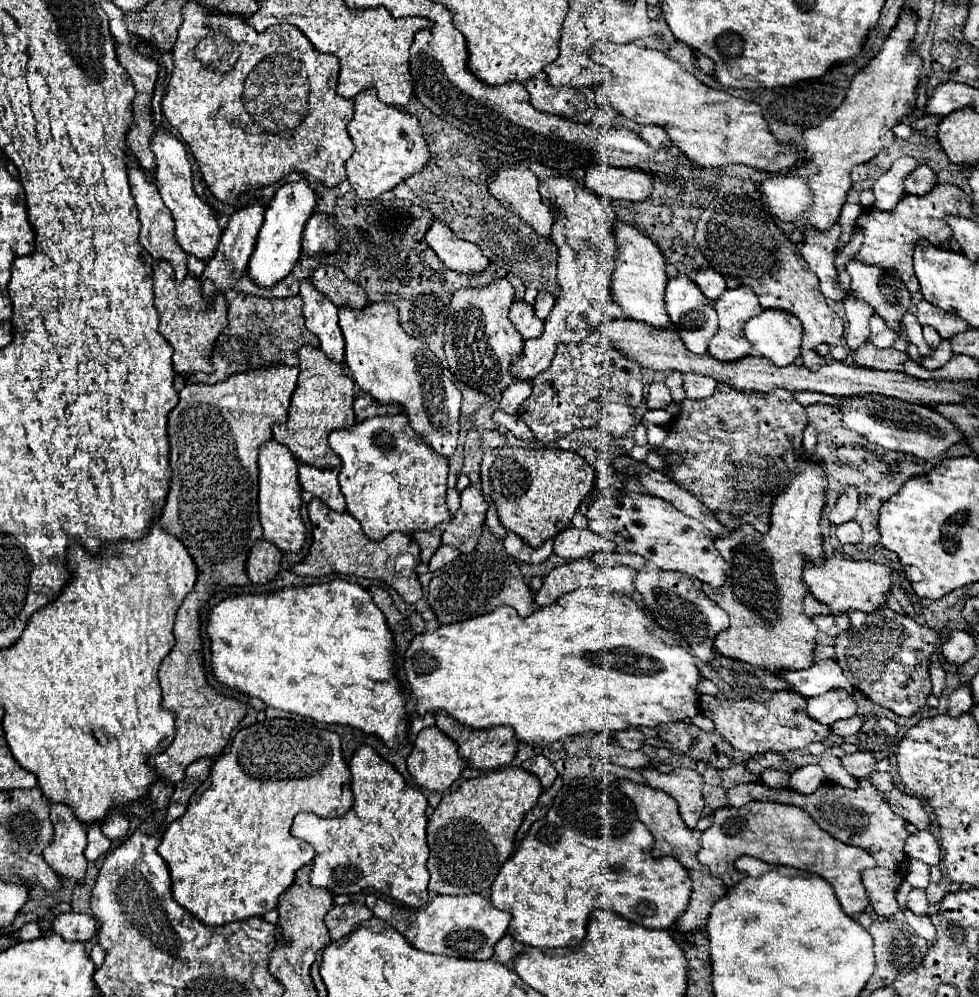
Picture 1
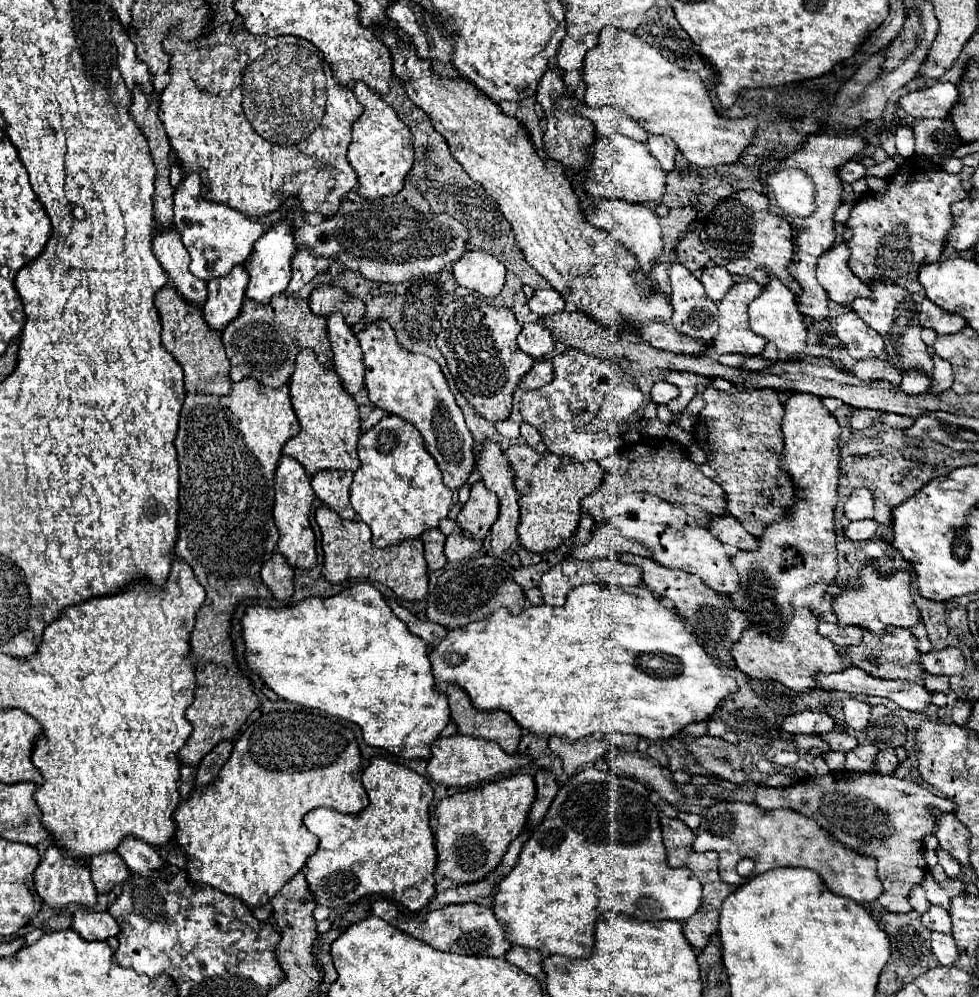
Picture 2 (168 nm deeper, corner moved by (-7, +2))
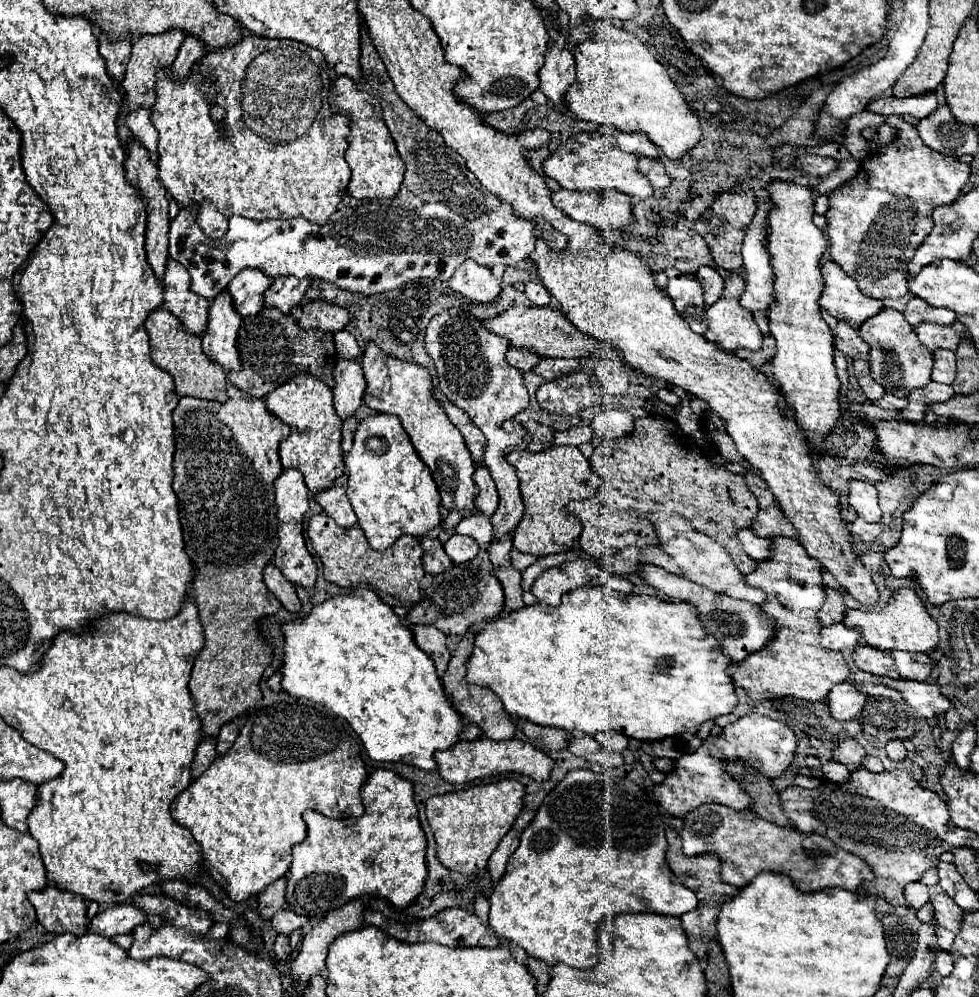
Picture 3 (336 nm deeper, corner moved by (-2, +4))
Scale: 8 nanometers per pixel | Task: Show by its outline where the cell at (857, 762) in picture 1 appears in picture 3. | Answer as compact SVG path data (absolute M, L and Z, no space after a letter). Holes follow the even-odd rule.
M899 739L889 741L887 747L885 747L885 751L887 751L889 759L893 759L893 761L903 761L907 757L907 749L905 749L903 741L899 741Z

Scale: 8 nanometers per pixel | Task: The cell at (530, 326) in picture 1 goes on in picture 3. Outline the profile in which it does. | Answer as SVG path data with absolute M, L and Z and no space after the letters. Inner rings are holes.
M509 349L507 363L525 373L525 371L531 371L539 363L539 357L531 357L531 353L519 353L519 349Z

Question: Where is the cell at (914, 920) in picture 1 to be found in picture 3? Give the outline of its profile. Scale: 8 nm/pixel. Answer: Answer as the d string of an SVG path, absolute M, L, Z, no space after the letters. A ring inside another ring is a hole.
M937 953L937 959L935 959L935 969L937 969L937 973L941 975L941 977L947 977L947 975L951 975L951 971L953 971L953 957L949 955L949 953Z

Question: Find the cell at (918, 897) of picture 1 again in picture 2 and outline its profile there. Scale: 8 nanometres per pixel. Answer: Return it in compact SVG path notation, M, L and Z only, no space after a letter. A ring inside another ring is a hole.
M930 905L930 909L922 915L922 923L930 931L940 931L940 933L950 933L950 927L952 927L948 911L938 905Z

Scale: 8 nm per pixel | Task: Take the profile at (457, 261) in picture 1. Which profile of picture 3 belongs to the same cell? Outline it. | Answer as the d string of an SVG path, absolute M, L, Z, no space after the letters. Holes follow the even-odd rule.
M467 259L463 261L447 285L477 303L491 303L501 291L501 281L491 273L491 269Z

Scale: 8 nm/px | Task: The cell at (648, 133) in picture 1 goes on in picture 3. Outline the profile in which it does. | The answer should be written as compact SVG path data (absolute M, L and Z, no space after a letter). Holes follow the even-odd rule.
M641 157L641 159L639 159L639 173L649 179L649 183L651 183L653 189L663 189L663 187L667 187L669 181L671 181L671 179L667 177L661 161L651 161L651 159Z

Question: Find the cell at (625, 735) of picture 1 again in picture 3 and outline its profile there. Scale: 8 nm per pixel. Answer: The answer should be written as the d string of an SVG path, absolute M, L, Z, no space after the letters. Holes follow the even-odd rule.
M603 731L603 733L595 733L593 739L607 749L615 749L615 751L623 751L627 747L627 737L623 733L615 733L615 731Z

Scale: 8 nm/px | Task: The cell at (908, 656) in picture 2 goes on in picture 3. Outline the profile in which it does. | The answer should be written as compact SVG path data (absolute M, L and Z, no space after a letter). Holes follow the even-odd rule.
M859 645L857 651L853 653L853 661L865 673L899 679L895 663L891 661L891 657L887 657L887 651L879 651L869 645Z

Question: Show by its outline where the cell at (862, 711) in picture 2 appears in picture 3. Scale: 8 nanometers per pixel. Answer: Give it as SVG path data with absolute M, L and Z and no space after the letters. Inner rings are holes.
M839 683L831 689L831 695L829 695L829 709L831 709L831 715L835 719L841 719L841 721L847 721L847 719L855 719L855 715L863 709L863 703L865 703L865 693L857 687L857 685L851 685L851 683Z

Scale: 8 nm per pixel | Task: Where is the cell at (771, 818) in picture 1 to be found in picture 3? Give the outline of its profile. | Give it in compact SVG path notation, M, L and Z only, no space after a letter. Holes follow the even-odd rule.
M717 803L701 805L683 817L683 829L679 835L683 839L683 855L697 857L703 853L715 853L721 861L721 879L739 889L749 885L751 879L761 871L791 877L795 887L803 893L823 891L829 887L857 891L865 879L875 877L861 857L839 849L831 839L815 833L799 833L777 827L761 819L751 809L735 811Z

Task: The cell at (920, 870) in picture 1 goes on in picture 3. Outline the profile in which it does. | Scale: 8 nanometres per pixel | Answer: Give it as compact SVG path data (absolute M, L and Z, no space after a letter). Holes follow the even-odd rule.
M941 893L933 899L933 907L935 907L935 919L939 919L937 923L953 933L959 933L963 925L963 911L955 905L955 901L951 901L951 897Z

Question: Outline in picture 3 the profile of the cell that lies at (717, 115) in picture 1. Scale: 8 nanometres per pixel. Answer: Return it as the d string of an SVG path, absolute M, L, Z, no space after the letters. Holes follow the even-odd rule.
M591 19L587 23L591 29L591 37L579 43L573 51L575 55L575 71L577 79L567 89L563 101L569 113L573 113L577 119L591 121L597 125L609 125L615 129L621 129L625 133L645 133L669 159L681 159L691 147L695 147L701 139L701 127L699 119L691 109L687 109L687 101L683 101L683 95L679 89L675 89L675 83L663 73L663 65L655 61L651 51L639 43L639 39L625 29L619 29L607 21L597 23L597 19Z

